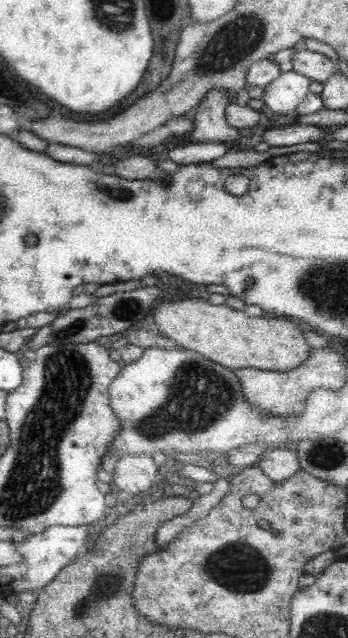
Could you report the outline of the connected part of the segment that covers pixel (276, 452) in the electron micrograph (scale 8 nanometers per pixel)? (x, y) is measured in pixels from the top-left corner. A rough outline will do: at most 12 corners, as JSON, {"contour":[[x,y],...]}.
{"contour":[[294,447],[267,450],[257,466],[273,482],[300,470]]}

